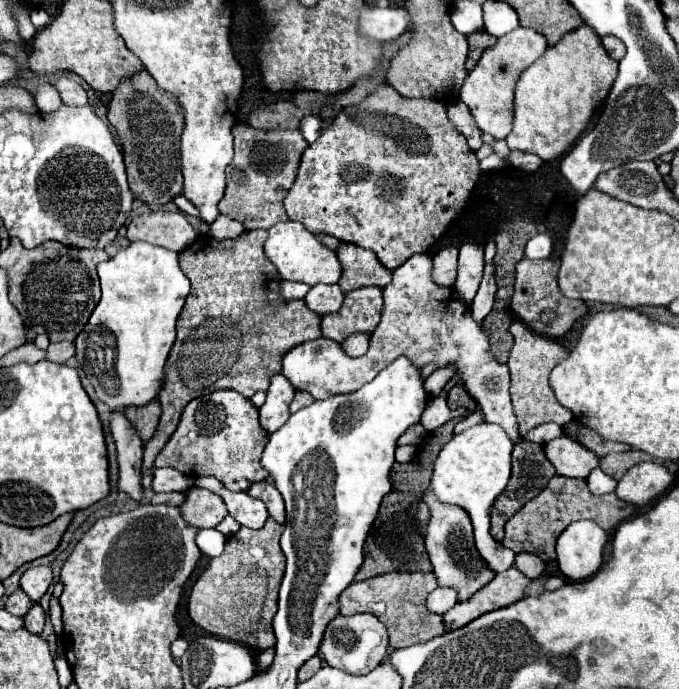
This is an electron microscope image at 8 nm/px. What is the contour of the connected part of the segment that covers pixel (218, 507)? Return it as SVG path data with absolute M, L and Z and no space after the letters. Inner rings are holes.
M192 487L186 495L188 495L188 499L180 507L180 511L182 511L184 519L198 529L216 527L228 515L228 509L226 509L226 503L222 501L222 497L208 489Z

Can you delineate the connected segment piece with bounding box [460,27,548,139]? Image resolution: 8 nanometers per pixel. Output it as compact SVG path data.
M518 27L508 35L500 37L494 47L488 47L476 67L468 73L462 89L460 99L470 107L474 121L494 139L506 139L512 131L514 121L514 89L516 81L520 79L522 71L528 69L538 57L542 57L548 49L546 37L530 27Z

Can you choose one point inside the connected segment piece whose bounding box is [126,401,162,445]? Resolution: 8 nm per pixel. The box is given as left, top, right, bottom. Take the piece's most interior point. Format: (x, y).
(145, 420)

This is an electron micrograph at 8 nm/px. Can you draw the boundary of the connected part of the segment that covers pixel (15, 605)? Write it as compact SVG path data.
M18 589L14 595L8 597L6 609L8 609L12 615L16 615L16 617L24 617L24 615L30 611L32 605L34 605L32 599L30 599L22 589Z

